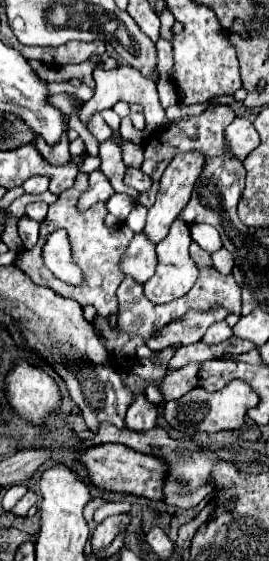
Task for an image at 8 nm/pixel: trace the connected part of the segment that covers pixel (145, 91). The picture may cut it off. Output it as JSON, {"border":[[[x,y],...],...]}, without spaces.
{"border":[[[117,66],[113,70],[95,70],[93,72],[93,78],[95,78],[95,96],[87,102],[83,102],[81,110],[79,110],[79,118],[83,122],[83,126],[89,124],[89,118],[97,112],[103,112],[107,108],[113,108],[119,100],[125,100],[129,104],[141,104],[143,106],[143,114],[145,114],[145,122],[147,122],[147,128],[155,128],[155,126],[161,126],[165,122],[165,110],[161,108],[159,104],[159,98],[157,98],[157,88],[155,88],[155,82],[147,80],[145,76],[141,76],[139,70],[131,68],[131,66]]]}

